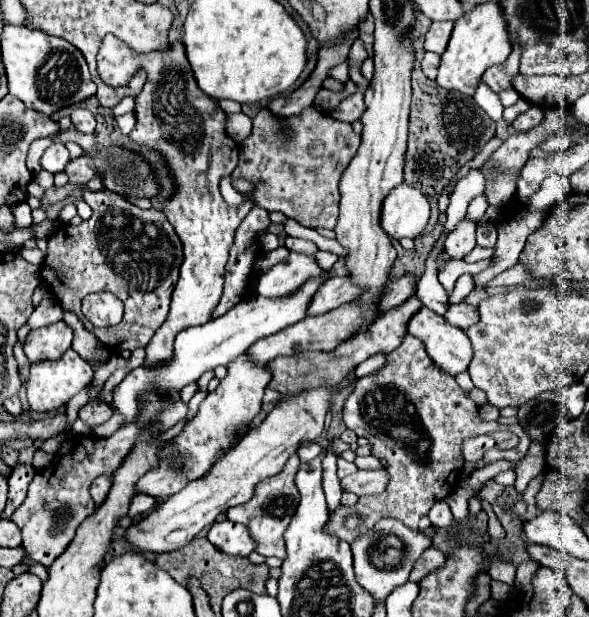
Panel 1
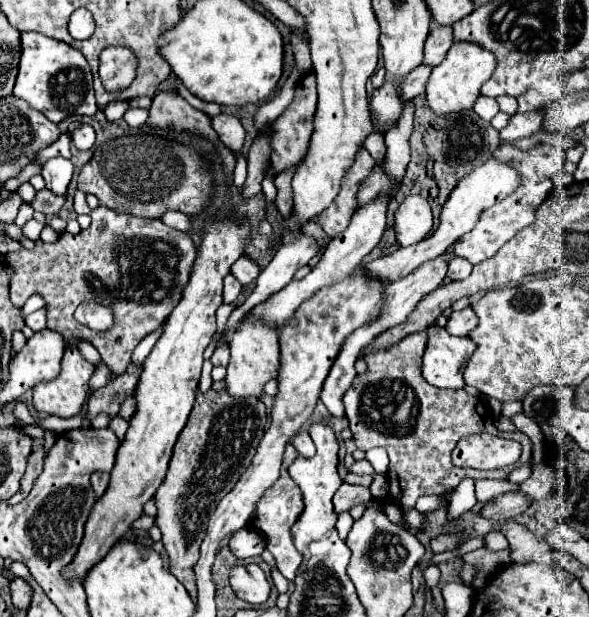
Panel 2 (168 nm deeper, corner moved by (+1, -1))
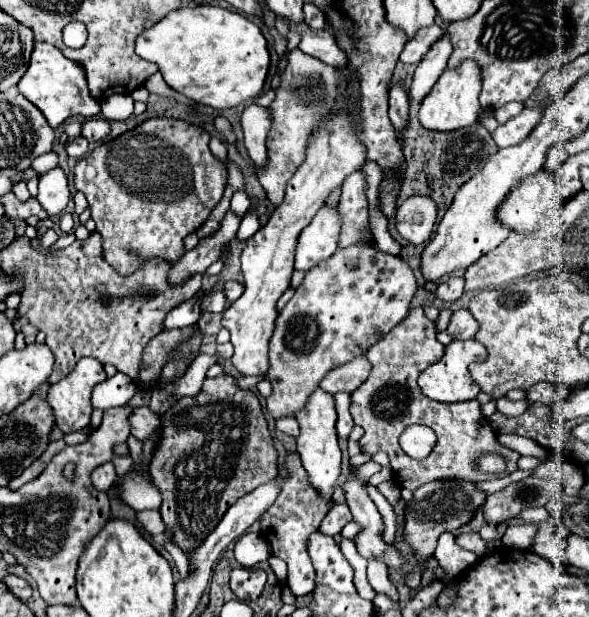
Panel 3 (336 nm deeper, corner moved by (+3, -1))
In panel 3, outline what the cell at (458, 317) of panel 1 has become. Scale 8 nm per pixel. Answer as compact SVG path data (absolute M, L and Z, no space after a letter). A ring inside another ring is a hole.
M467 308L453 312L451 322L447 326L447 334L453 340L469 340L469 338L475 336L477 330L479 330L479 324L477 324L477 320L473 318L473 314Z

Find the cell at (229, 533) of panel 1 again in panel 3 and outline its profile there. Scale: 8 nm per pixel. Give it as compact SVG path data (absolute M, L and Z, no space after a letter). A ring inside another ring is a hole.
M247 532L243 534L235 546L235 560L243 566L255 566L257 562L263 562L271 556L271 548L269 542L259 534L259 532Z

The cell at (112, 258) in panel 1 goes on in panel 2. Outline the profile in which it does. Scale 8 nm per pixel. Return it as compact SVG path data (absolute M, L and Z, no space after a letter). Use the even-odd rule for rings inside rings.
M81 190L75 192L75 212L93 216L87 230L75 236L65 232L55 244L41 244L33 250L21 248L5 256L7 266L13 268L11 302L15 308L23 308L29 296L43 296L47 328L63 336L65 348L87 340L99 350L109 370L119 376L127 370L135 346L147 334L161 328L181 300L193 272L197 248L187 234L171 230L159 220L139 220L101 206L91 210ZM83 300L95 300L111 308L115 318L111 330L93 332L77 322L74 312Z

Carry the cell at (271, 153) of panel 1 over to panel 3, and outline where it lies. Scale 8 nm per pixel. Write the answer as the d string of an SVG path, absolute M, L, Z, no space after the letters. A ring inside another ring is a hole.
M363 170L353 172L341 186L341 200L339 200L339 218L341 218L341 234L339 234L339 248L347 248L359 238L361 226L367 222L367 194L365 194L365 174Z

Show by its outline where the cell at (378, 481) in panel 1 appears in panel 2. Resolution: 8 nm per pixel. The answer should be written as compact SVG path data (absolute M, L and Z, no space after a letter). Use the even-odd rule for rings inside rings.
M341 484L341 488L333 496L333 510L335 514L343 514L343 512L349 512L357 504L367 504L369 500L371 500L369 488Z

